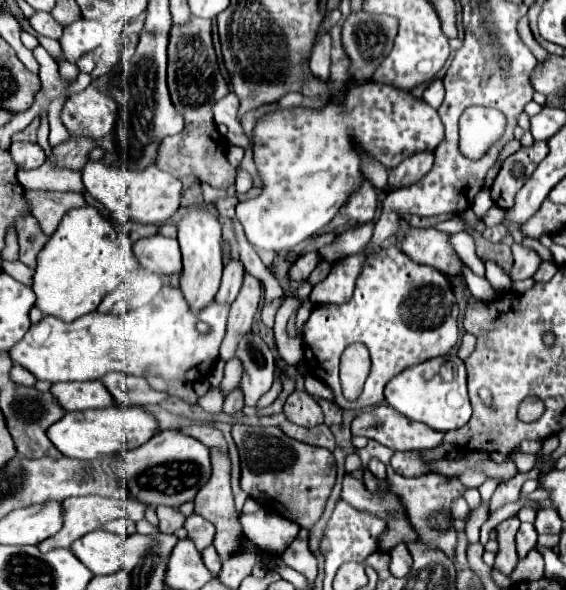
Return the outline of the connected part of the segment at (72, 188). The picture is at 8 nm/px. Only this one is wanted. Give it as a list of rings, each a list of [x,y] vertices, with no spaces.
[[[48,112],[40,116],[41,126],[38,130],[38,144],[46,152],[46,162],[34,170],[18,170],[18,180],[26,190],[68,190],[68,192],[82,192],[84,184],[80,172],[76,170],[60,170],[52,162],[52,146],[48,144],[49,121]]]

